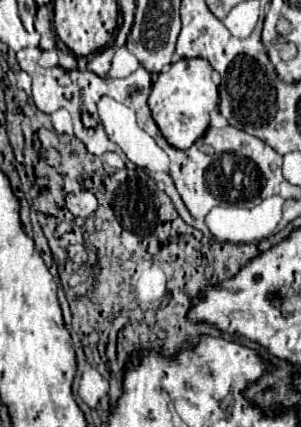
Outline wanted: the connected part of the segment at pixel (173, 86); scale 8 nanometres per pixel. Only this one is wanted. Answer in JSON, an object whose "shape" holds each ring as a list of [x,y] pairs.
{"shape":[[[183,58],[171,64],[167,70],[163,70],[151,88],[149,108],[153,120],[159,126],[165,140],[179,150],[187,150],[195,140],[199,140],[205,134],[211,112],[219,106],[219,92],[211,74],[213,68],[207,60]]]}

